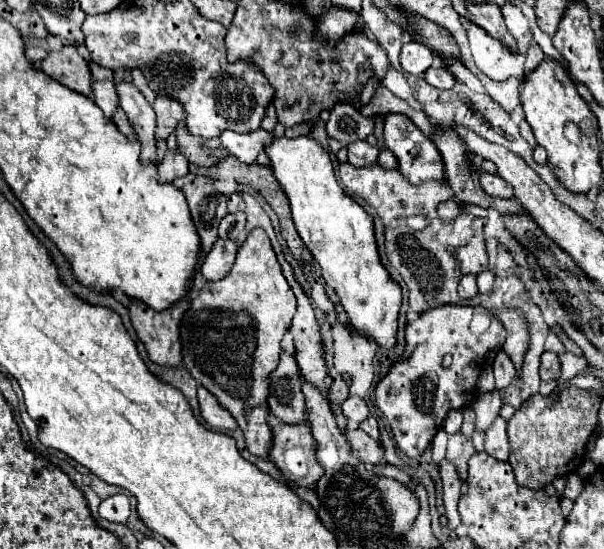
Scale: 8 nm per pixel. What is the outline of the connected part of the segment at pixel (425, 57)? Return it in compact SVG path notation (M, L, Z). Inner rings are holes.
M407 42L401 48L401 66L403 66L403 72L407 74L421 76L431 66L431 60L433 60L431 50L427 50L419 42Z

